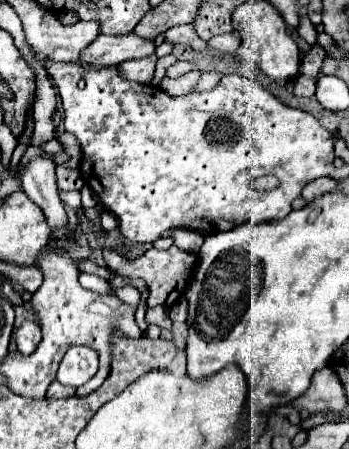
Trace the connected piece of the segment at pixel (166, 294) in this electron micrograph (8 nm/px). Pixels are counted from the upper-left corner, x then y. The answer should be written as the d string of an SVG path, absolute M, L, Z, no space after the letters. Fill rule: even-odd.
M172 245L170 249L166 250L158 250L152 247L134 261L122 258L108 247L103 247L102 251L109 269L124 277L140 278L149 286L150 297L147 300L149 307L154 307L154 305L172 307L184 295L184 291L188 287L188 279L192 277L192 269L194 269L194 263L196 263L196 255L194 253L180 251L176 245Z

